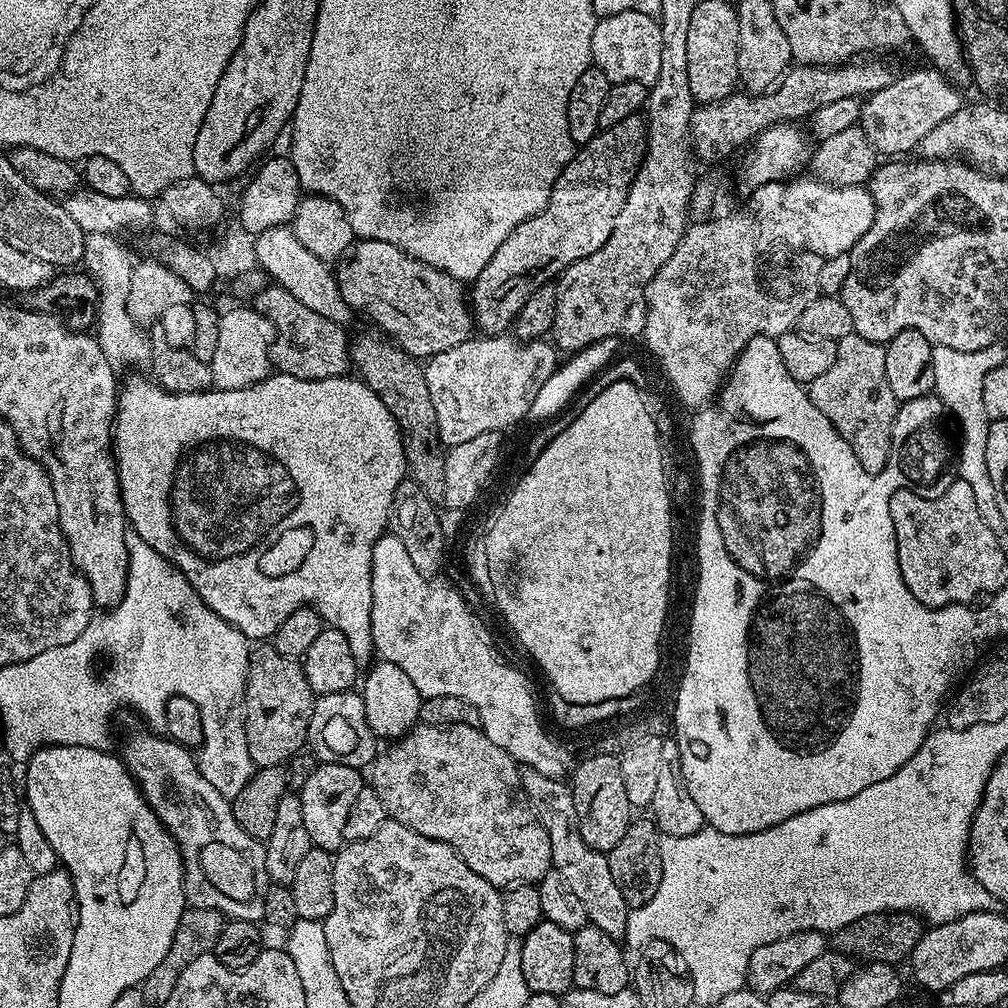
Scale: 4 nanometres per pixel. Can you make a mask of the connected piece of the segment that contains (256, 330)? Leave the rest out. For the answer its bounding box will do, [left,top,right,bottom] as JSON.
[212,307,272,390]

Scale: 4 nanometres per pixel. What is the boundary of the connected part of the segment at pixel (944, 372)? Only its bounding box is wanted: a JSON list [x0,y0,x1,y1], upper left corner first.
[934,343,1005,526]

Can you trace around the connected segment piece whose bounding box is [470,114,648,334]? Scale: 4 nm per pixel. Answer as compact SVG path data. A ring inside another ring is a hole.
M637 114L630 118L622 118L618 126L601 128L590 142L579 145L575 149L572 160L558 174L552 187L548 204L534 218L526 218L522 226L518 226L498 246L494 258L485 266L476 280L470 284L470 307L475 327L484 334L504 334L515 325L516 316L526 306L526 298L534 294L541 284L553 283L564 275L564 271L574 262L582 258L590 258L594 250L605 244L606 238L614 230L614 222L626 202L628 187L634 182L638 170L644 161L648 149L648 121Z

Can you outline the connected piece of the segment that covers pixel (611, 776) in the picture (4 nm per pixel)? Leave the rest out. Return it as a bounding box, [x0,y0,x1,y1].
[570,755,634,854]

